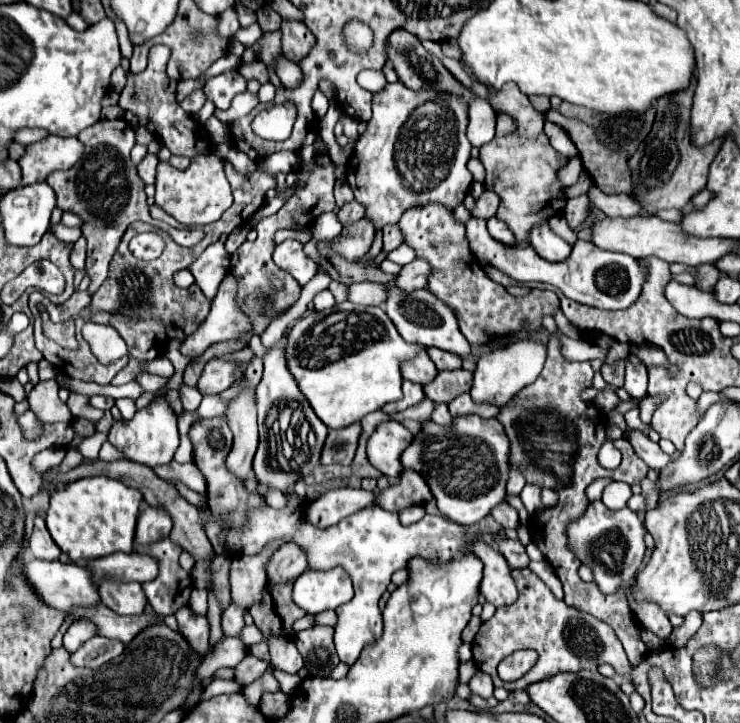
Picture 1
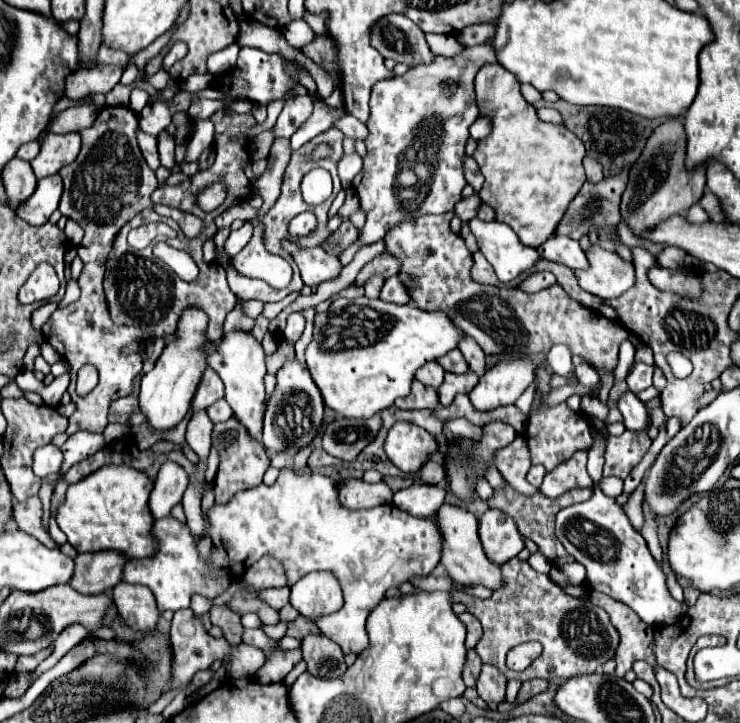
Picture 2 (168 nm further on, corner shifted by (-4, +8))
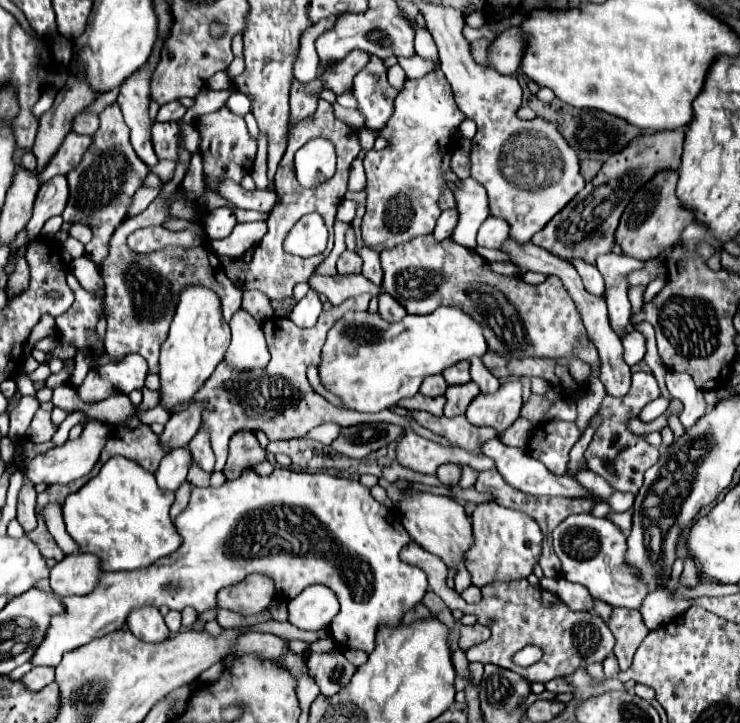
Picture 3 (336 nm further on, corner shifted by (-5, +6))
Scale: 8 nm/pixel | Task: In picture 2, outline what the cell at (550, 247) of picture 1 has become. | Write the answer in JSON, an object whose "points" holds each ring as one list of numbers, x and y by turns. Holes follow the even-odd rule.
{"points":[[554,235,550,237,546,243,542,243,538,247,540,255,548,261,556,261,562,263,570,269,586,269,586,255,580,249,578,241,566,237,566,235]]}

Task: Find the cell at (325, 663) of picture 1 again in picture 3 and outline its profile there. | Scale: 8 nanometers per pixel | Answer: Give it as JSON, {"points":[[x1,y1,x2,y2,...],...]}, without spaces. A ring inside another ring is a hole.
{"points":[[333,651,333,653,325,653,325,655,309,653,307,667,325,697,331,697,337,691,341,691,351,681,353,673,357,671,357,667,351,665,343,657,341,651]]}

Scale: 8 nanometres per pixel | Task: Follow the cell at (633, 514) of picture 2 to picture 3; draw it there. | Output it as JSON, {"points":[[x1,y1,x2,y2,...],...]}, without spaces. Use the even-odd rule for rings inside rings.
{"points":[[625,511,625,513,609,513,607,519,611,519,611,523,615,523,625,535,629,533,629,529,631,529,631,511]]}

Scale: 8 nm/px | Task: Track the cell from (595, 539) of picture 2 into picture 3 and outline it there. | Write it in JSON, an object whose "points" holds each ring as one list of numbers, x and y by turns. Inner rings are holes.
{"points":[[589,513,569,515,553,531,553,551,561,559,561,575,571,583,581,583,595,599,601,599,613,607,639,609,647,595,647,585,637,579,637,573,625,565,627,539,619,527,609,519,597,519]]}

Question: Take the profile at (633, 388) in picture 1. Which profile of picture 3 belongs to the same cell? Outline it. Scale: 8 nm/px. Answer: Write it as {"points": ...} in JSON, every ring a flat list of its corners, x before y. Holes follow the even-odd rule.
{"points":[[639,371,639,373,633,373,631,389,623,399,605,395,605,399,601,401,601,407,597,411,601,415,601,425,593,433,593,439,585,451,585,461,587,461,587,469,601,475,615,491,637,495,639,487,643,485,643,473,659,461,657,447,649,445,643,435,635,435,635,433,627,431,627,421,631,417,639,417,641,409,657,397,661,397,661,389,659,389,655,377,651,373]]}

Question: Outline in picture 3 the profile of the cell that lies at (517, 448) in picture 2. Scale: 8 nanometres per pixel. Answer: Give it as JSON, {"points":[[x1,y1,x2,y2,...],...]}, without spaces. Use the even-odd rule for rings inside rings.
{"points":[[407,431,403,435,403,439,399,441,397,455,399,455,399,463,403,467,409,467,419,473,427,473,427,475,435,475,437,467,445,465,445,463,469,465,475,471,487,471,487,469,495,467,493,459,489,459,485,455,471,455,457,447,443,447,435,441,415,435,413,431]]}

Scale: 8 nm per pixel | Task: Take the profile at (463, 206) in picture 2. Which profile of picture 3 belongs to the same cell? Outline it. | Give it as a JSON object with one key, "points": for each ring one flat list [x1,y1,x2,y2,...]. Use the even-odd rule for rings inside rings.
{"points":[[447,209,439,215,437,219,437,225,435,225,435,231,433,231,433,237,435,241,443,241,447,237,451,237,455,225,457,225,457,219,459,219,459,213,455,209]]}

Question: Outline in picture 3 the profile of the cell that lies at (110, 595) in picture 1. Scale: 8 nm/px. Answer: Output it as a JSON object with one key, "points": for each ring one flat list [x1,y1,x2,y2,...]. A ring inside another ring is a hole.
{"points":[[139,607,127,617,129,631,145,643,161,643,169,637,163,615,155,607]]}

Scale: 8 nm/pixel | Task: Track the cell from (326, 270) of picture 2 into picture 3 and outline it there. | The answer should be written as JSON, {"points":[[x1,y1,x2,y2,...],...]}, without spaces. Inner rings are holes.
{"points":[[311,275,309,285,323,293,333,305,341,305,343,301,369,293,373,297,381,295,381,287,373,285,369,279,365,279,363,275,337,275,337,277,323,277,323,275]]}

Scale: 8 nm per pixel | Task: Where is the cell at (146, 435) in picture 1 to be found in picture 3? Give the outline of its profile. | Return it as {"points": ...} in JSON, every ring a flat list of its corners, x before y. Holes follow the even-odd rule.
{"points":[[187,285,179,293,179,303,171,323,167,341,161,347,161,405,169,411,185,401,191,401,205,379,215,371,217,363,229,347,231,333,221,313,221,301,215,291,203,285]]}

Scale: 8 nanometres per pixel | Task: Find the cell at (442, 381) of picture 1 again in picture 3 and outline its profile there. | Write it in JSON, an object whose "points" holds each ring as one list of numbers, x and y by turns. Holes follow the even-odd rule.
{"points":[[471,381,465,385,451,385,447,387,447,405,445,405,445,417,457,417,463,415,469,407,469,403,479,395,479,387]]}

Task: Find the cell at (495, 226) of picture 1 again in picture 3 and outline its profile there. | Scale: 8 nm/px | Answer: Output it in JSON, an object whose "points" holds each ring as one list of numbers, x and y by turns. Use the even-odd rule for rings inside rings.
{"points":[[473,177,459,179,455,181,455,201,457,201,457,211,459,211,459,223,451,235,451,239,463,247,477,247,475,235,481,223,489,217,489,207,487,207,487,193,481,187,479,181]]}

